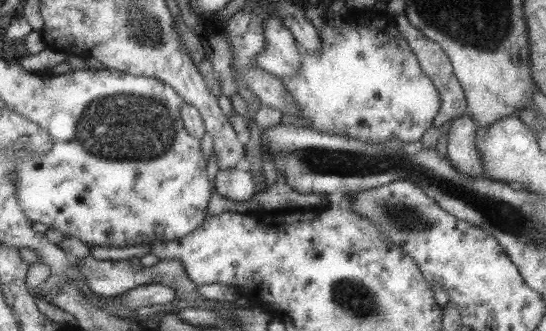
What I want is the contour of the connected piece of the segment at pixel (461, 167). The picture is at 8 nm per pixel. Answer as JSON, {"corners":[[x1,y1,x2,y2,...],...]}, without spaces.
{"corners":[[468,115,457,116,447,132,447,156,450,164,465,178,479,178,482,173,480,154,474,145,476,123]]}

